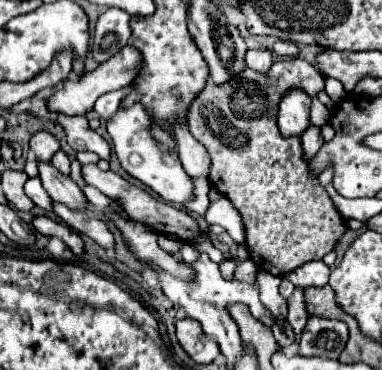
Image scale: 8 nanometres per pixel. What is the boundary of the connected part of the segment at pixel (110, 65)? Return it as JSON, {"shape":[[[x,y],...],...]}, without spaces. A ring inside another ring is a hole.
{"shape":[[[125,46],[109,62],[103,62],[101,66],[97,66],[97,70],[87,72],[79,80],[65,82],[61,88],[57,88],[57,92],[49,96],[49,106],[57,112],[65,112],[65,114],[73,114],[73,116],[87,114],[89,110],[93,110],[93,104],[101,94],[129,86],[137,78],[137,74],[139,74],[137,70],[141,70],[141,66],[143,66],[141,54],[133,46]]]}

